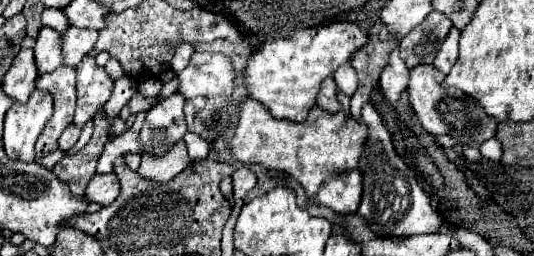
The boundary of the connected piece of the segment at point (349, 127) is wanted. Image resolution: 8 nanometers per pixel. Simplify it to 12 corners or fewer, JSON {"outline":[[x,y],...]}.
{"outline":[[239,103],[237,163],[285,171],[313,197],[357,167],[367,131],[315,105],[305,121]]}

